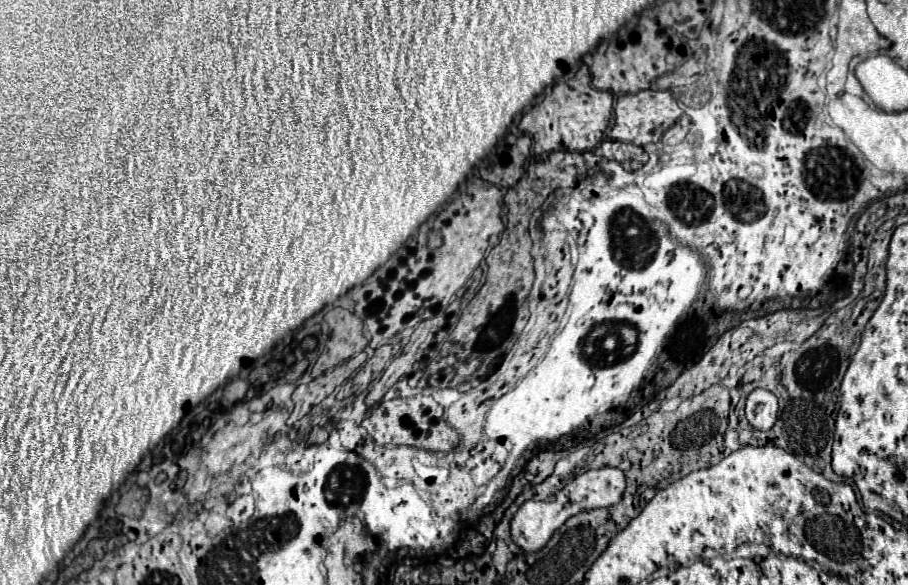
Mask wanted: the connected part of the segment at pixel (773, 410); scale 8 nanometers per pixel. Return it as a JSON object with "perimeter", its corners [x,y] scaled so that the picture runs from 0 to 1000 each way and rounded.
{"perimeter":[[[831,665],[822,682],[820,713],[831,737],[847,737],[858,704],[857,682],[843,665]]]}

